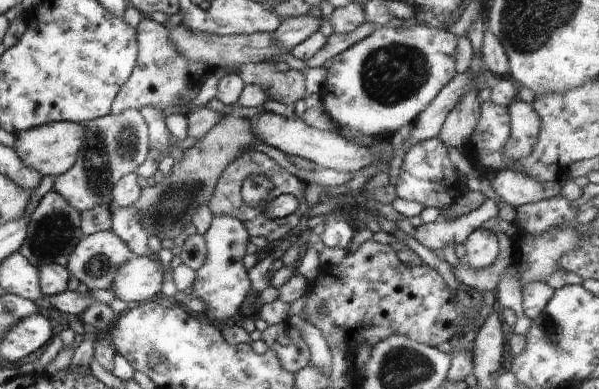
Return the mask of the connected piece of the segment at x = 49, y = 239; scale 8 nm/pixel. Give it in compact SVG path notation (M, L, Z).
M51 189L29 213L26 236L19 252L37 269L44 263L58 263L65 266L71 253L74 253L75 246L84 236L80 225L80 211L71 207L57 191Z

